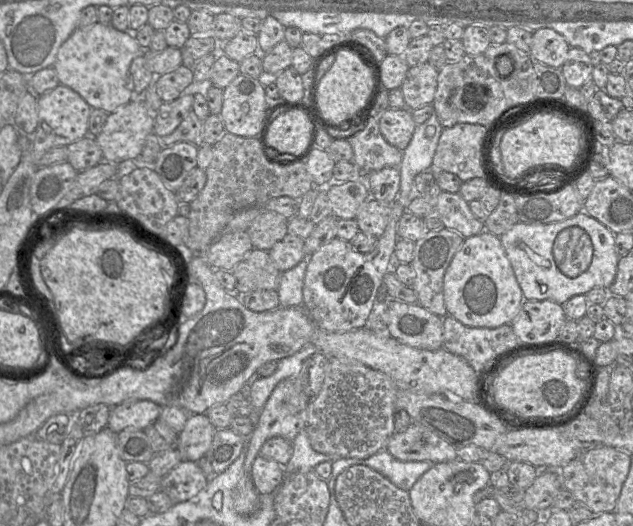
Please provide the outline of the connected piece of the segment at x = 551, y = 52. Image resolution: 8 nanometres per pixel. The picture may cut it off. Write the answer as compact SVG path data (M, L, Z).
M543 29L533 34L530 55L536 62L561 69L570 48L562 35L551 29Z

